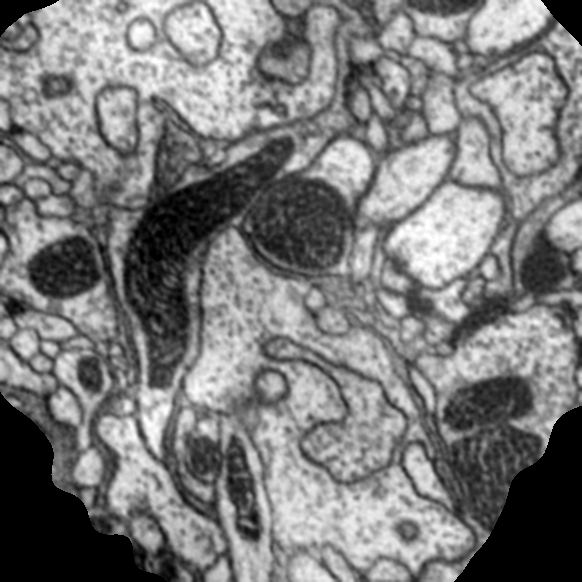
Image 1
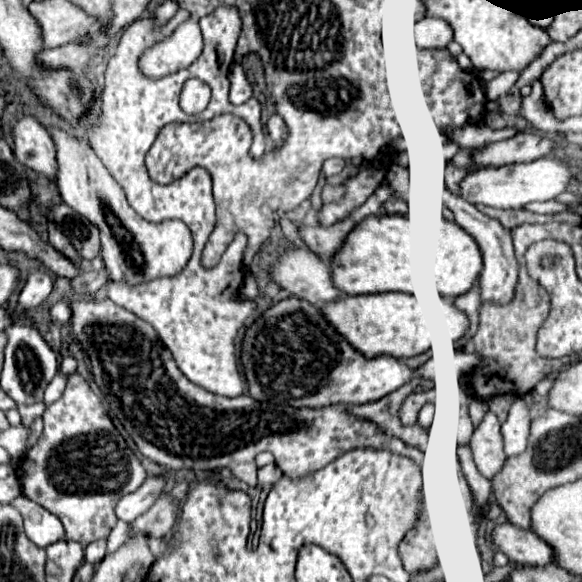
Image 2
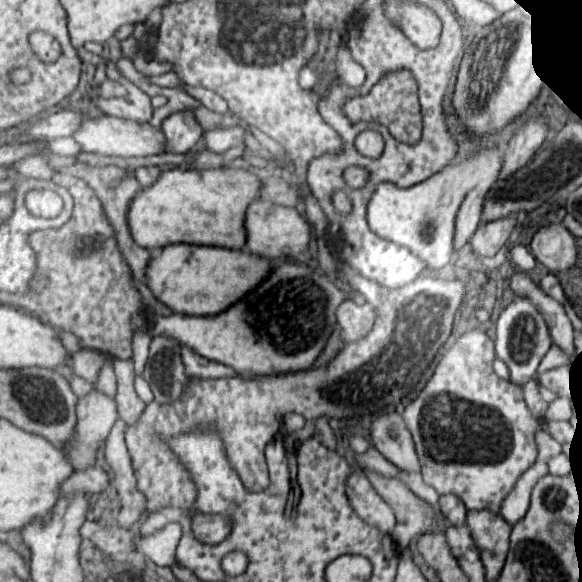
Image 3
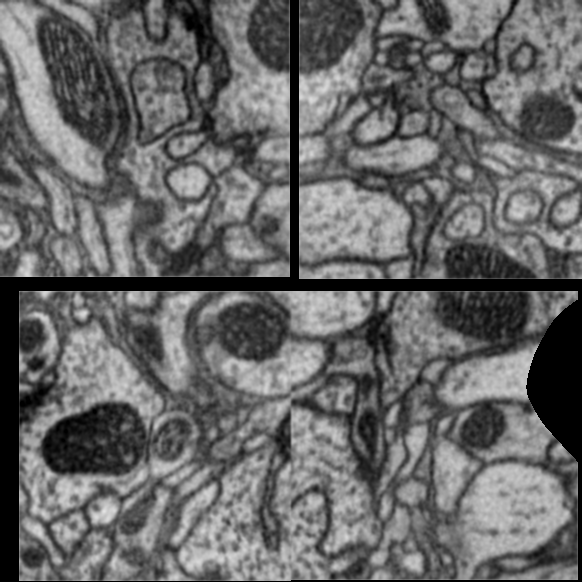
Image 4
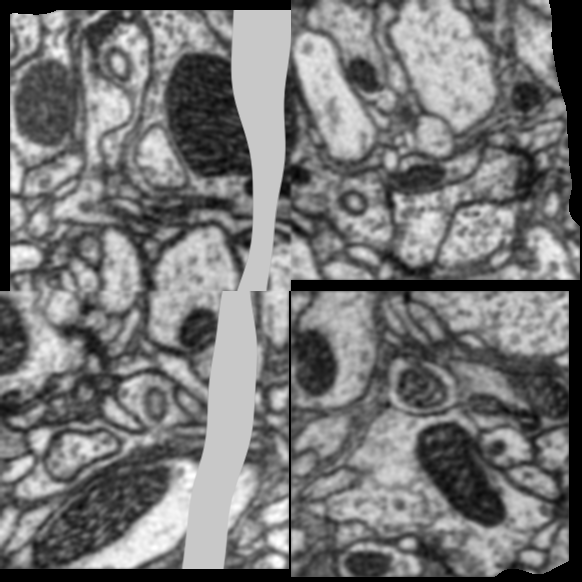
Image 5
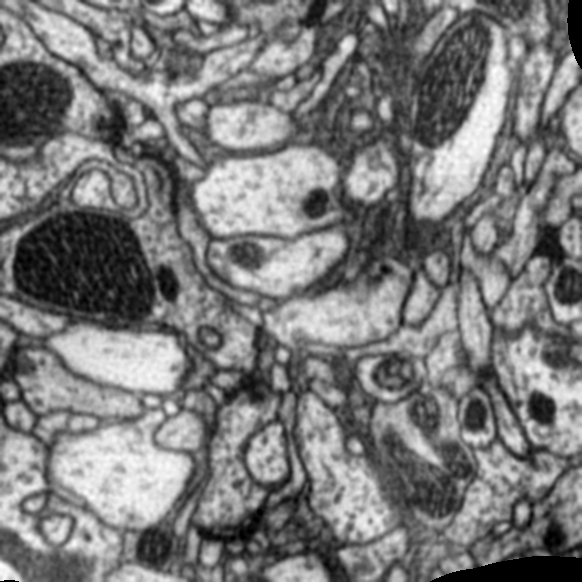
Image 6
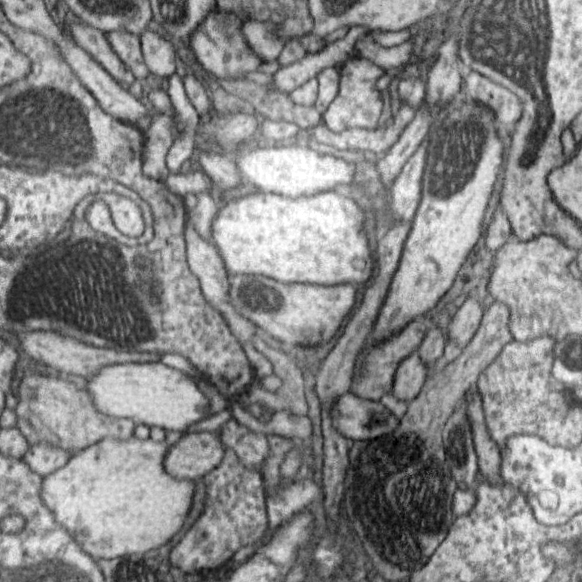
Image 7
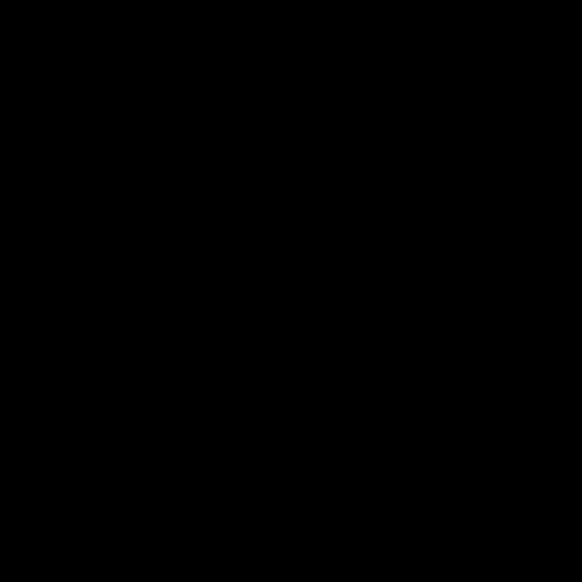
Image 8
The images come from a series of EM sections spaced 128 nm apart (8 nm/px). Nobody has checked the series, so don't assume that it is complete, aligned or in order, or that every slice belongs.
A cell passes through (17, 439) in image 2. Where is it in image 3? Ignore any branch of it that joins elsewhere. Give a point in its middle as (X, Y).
(560, 409)

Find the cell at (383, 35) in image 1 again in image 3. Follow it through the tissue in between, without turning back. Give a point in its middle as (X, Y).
(80, 387)

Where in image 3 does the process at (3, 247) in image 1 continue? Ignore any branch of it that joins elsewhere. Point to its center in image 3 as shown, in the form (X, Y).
(513, 507)

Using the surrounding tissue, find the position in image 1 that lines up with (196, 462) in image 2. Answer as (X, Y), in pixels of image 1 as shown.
(156, 201)

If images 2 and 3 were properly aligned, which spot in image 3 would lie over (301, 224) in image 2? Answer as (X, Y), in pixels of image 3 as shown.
(262, 179)

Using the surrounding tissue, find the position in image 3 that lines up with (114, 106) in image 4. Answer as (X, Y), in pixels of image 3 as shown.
(437, 106)

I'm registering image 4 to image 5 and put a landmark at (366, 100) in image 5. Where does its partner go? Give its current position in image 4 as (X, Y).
(449, 425)

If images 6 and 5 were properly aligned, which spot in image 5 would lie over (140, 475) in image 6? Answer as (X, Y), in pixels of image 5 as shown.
(456, 104)

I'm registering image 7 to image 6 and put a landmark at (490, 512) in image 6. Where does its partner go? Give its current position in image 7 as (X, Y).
(464, 571)

